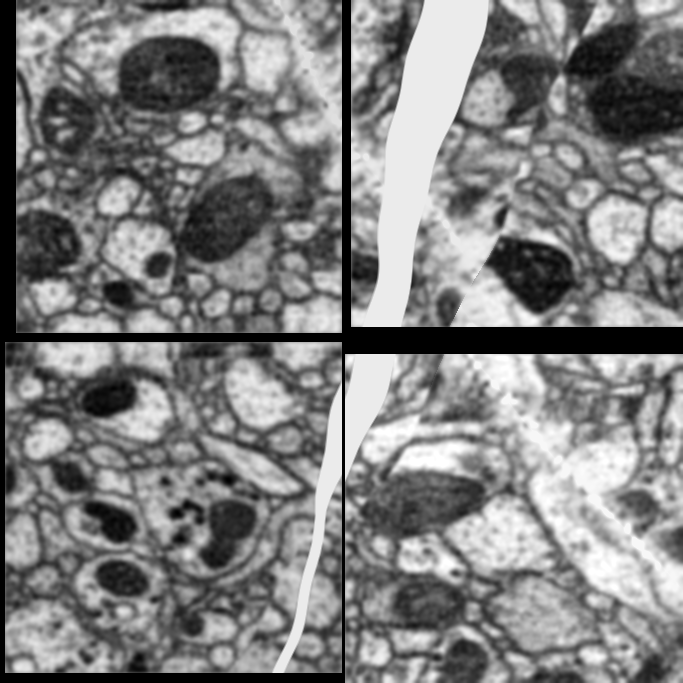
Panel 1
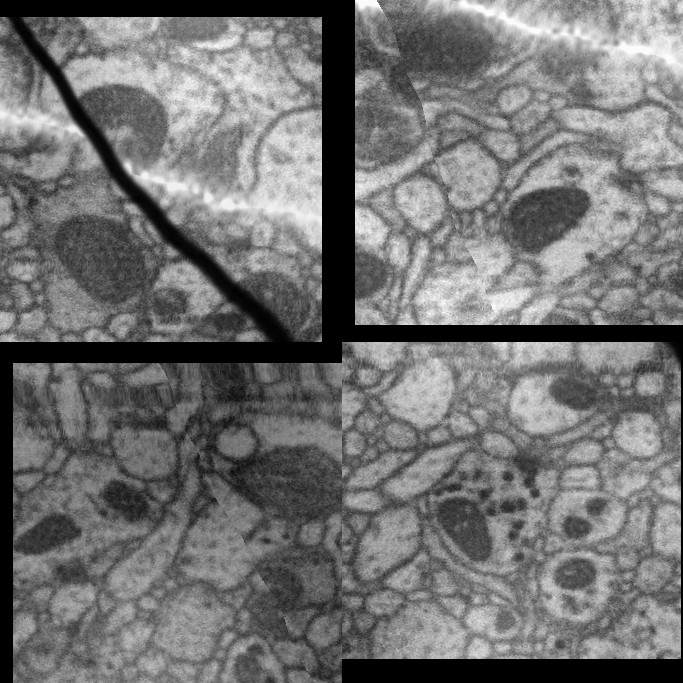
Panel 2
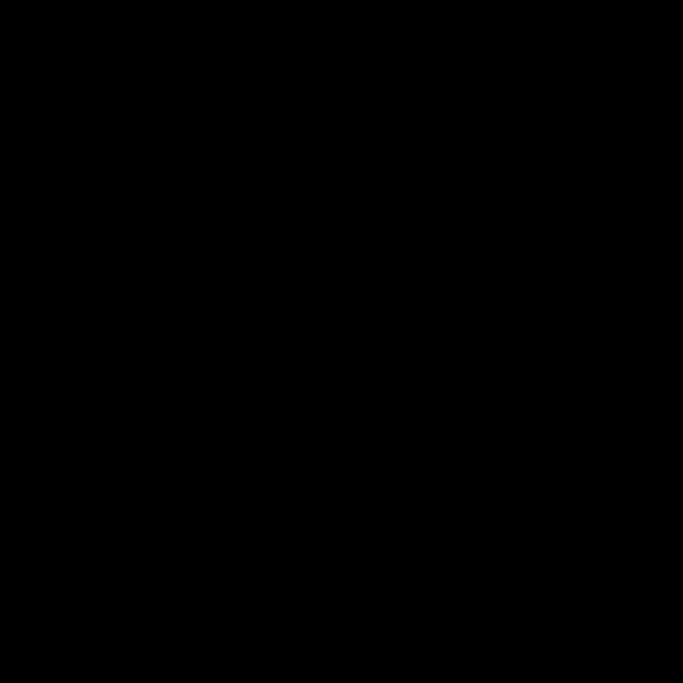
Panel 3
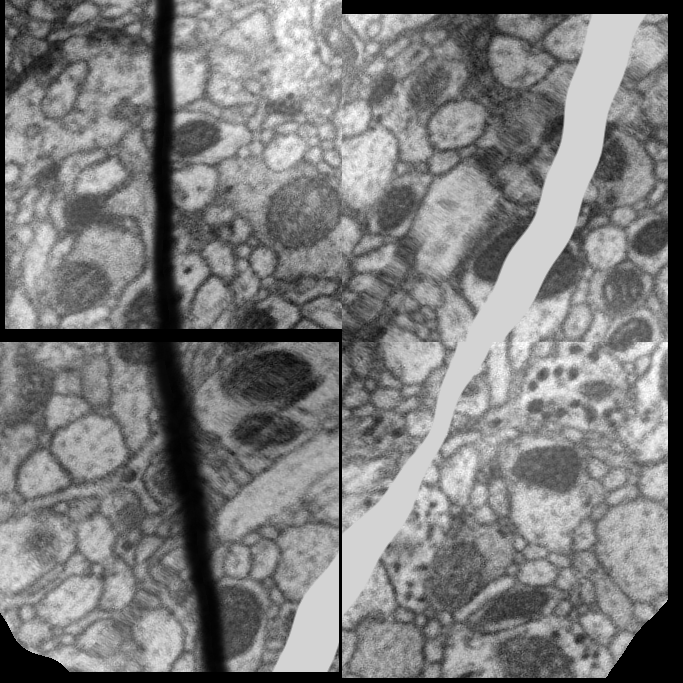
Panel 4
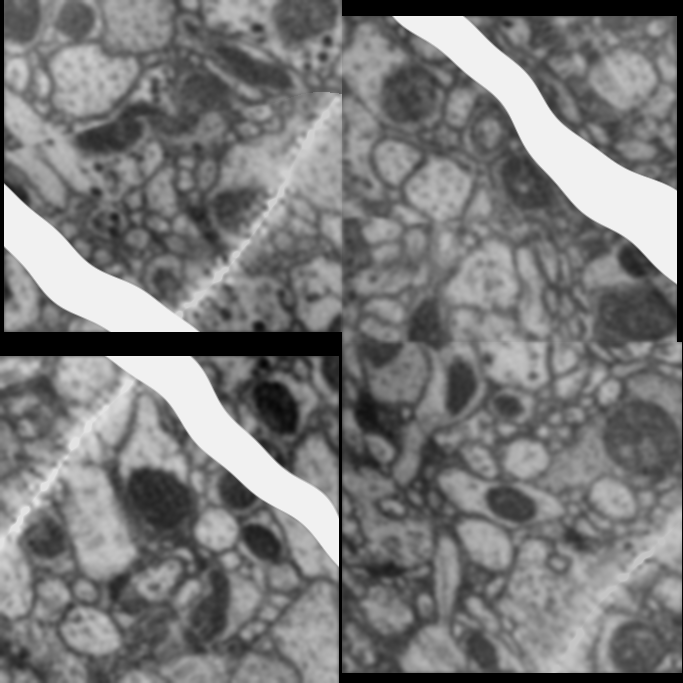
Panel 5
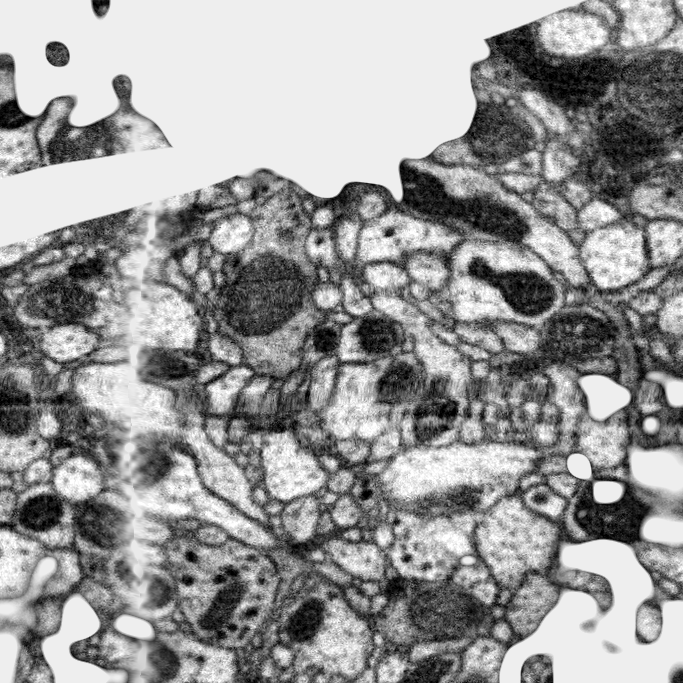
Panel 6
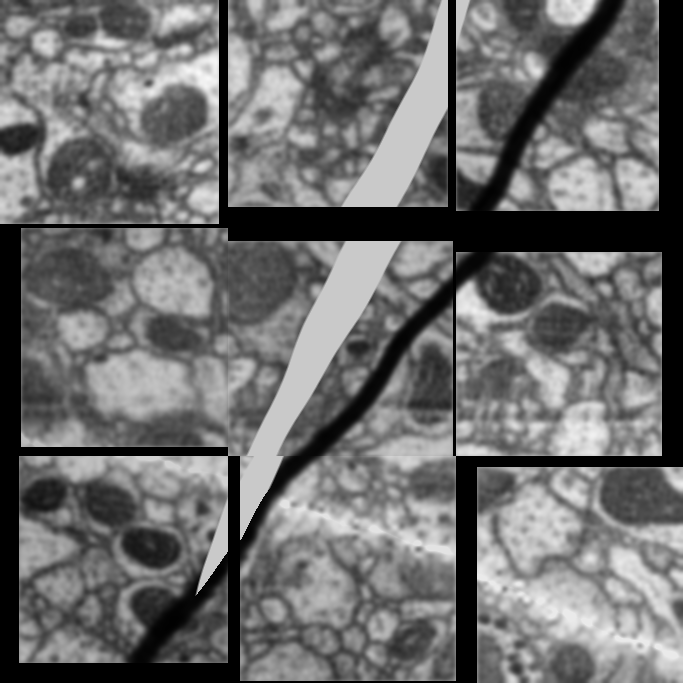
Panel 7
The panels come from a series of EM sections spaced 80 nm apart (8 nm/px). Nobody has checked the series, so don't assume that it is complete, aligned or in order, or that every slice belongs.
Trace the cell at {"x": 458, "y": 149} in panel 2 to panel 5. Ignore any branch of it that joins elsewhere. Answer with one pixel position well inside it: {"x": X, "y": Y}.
{"x": 441, "y": 188}

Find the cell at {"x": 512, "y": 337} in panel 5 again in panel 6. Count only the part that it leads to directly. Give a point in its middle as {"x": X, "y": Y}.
{"x": 392, "y": 238}

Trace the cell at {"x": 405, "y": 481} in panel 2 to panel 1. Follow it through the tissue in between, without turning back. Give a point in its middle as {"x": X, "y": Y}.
{"x": 253, "y": 466}

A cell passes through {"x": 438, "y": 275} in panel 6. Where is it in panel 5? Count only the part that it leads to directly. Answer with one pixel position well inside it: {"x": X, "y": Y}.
{"x": 533, "y": 315}

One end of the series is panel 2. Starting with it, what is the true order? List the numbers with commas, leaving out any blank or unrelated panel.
2, 1, 7, 6, 4, 5

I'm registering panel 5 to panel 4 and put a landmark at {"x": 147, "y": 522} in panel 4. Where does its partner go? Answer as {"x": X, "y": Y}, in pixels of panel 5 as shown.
{"x": 506, "y": 131}

